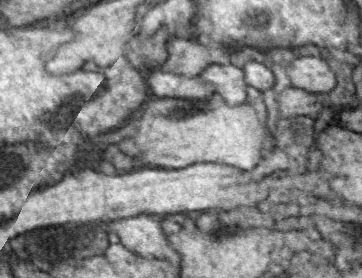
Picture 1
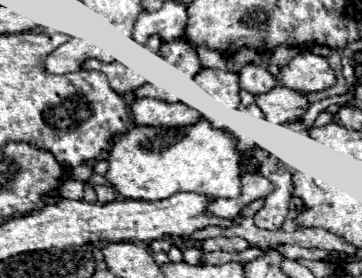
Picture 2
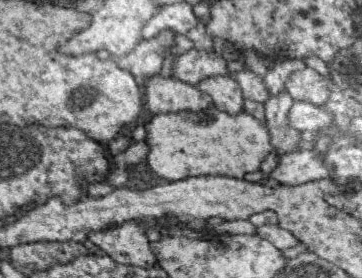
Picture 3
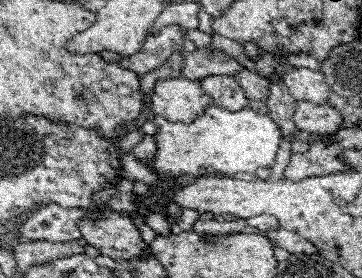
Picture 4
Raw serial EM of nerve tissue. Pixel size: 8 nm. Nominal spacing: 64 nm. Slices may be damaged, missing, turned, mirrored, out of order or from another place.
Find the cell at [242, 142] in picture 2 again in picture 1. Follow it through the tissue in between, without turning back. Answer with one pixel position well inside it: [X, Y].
[255, 98]

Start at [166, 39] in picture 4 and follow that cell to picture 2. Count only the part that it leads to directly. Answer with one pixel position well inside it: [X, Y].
[122, 78]

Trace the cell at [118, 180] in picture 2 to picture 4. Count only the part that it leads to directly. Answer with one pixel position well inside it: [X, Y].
[219, 143]

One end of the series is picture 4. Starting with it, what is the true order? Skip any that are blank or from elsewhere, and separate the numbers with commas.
4, 3, 1, 2

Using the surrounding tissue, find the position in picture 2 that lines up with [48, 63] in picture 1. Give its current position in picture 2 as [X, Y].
[50, 62]

